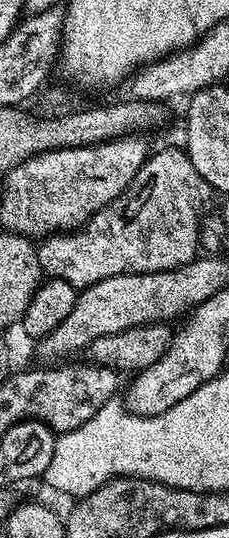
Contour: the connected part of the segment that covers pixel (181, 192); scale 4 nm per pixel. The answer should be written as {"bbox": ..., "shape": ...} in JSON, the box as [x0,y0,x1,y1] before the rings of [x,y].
{"bbox":[37,148,204,290],"shape":[[[162,148],[158,153],[147,155],[146,161],[143,162],[141,170],[136,174],[136,178],[131,182],[111,204],[105,204],[99,212],[95,212],[84,224],[80,230],[73,234],[50,234],[37,245],[38,261],[42,267],[43,273],[47,277],[55,280],[68,282],[72,287],[79,290],[92,286],[109,276],[119,276],[125,272],[166,272],[169,268],[176,268],[179,264],[187,264],[188,261],[195,259],[199,255],[198,249],[198,199],[202,196],[204,185],[200,174],[196,174],[196,166],[186,157],[185,151],[178,148]]]}

